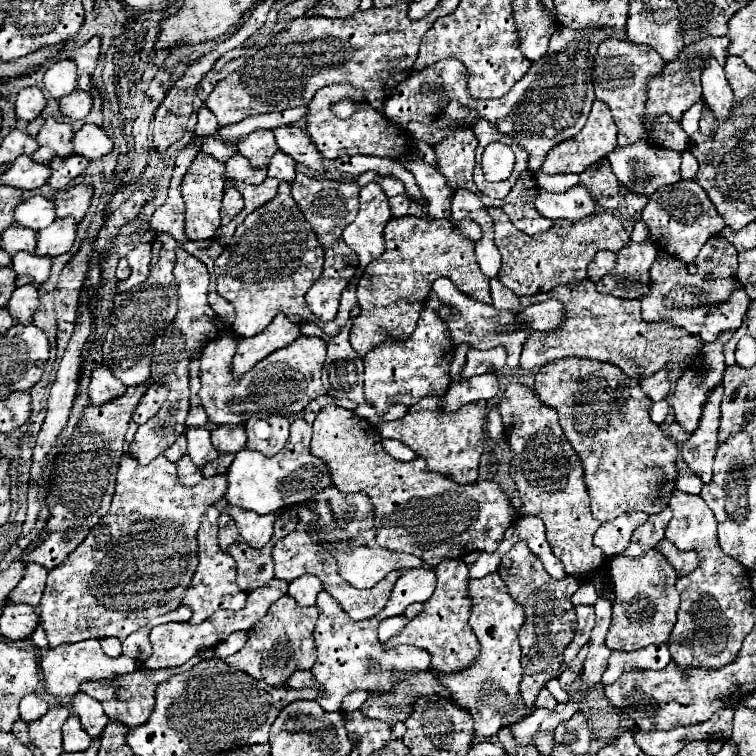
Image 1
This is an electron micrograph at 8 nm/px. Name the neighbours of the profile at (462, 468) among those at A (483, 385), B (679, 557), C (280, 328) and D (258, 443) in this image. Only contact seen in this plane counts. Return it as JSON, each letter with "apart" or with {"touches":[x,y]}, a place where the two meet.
{"A":{"touches":[460,407]},"B":"apart","C":"apart","D":"apart"}

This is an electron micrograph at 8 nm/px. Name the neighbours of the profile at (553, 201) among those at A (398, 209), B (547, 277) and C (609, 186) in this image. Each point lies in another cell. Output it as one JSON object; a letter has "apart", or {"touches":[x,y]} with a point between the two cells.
{"A":"apart","B":{"touches":[575,221]},"C":{"touches":[590,194]}}

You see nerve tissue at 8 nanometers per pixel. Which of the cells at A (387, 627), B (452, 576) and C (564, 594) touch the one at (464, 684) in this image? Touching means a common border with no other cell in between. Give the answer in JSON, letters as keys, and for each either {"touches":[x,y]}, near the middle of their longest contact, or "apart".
{"A":"apart","B":{"touches":[472,632]},"C":{"touches":[518,638]}}

